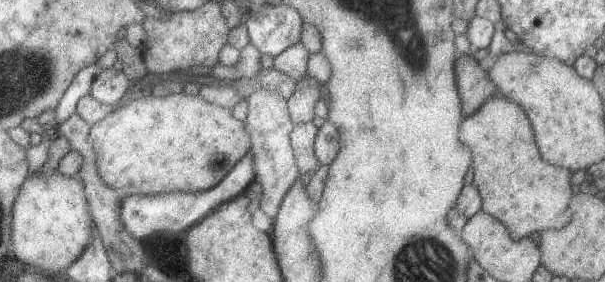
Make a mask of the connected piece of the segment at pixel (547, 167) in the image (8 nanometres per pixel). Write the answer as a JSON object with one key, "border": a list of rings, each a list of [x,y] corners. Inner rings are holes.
{"border":[[[500,93],[489,97],[476,113],[462,121],[459,138],[474,155],[473,184],[484,199],[481,210],[499,219],[515,240],[542,229],[559,230],[570,223],[572,173],[540,157],[530,121],[518,103]]]}

